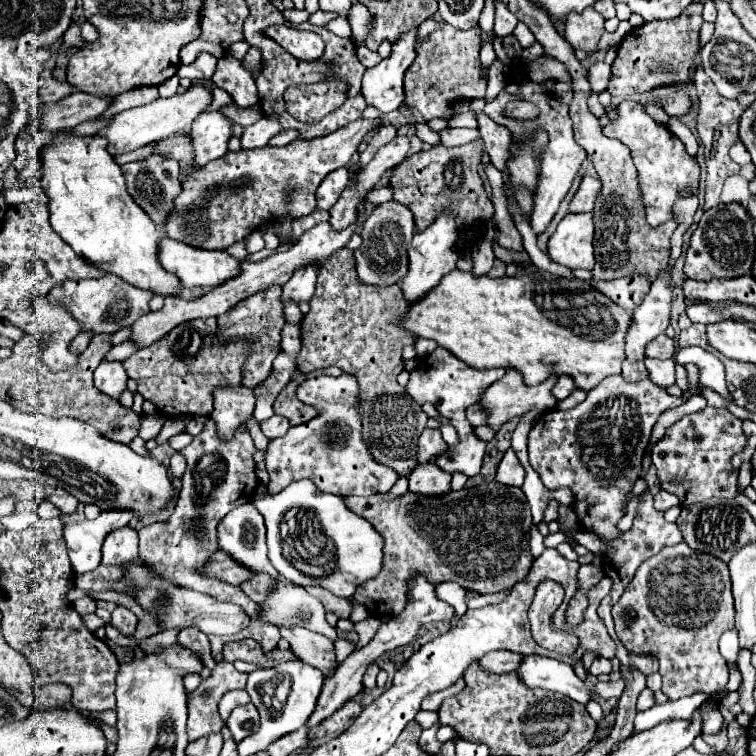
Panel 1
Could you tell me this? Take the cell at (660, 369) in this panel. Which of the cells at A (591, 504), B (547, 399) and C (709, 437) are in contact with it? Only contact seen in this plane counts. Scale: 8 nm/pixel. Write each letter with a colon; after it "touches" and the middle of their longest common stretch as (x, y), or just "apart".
A: touches (657, 384)
B: apart
C: apart

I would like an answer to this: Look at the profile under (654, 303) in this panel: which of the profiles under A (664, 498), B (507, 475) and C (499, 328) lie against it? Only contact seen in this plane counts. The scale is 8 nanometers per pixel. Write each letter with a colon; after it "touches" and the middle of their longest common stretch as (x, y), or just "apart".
A: apart
B: apart
C: touches (626, 335)

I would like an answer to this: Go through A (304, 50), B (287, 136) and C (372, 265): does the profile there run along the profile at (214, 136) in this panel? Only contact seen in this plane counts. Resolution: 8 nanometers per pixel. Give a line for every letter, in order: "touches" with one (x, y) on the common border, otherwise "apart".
A: apart
B: apart
C: apart

